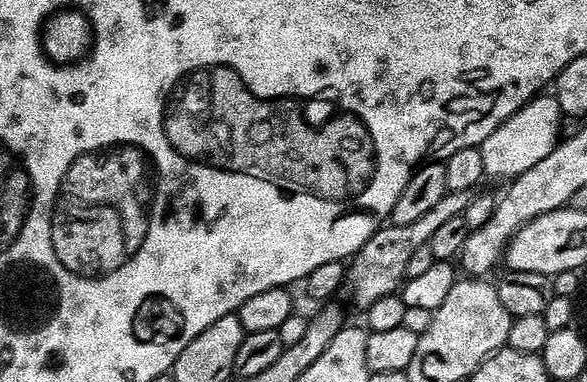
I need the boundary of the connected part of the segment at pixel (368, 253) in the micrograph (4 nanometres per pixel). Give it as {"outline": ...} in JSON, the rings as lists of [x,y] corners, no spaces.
{"outline":[[[446,191],[444,198],[440,198],[440,202],[436,202],[436,206],[432,206],[432,210],[427,210],[421,218],[416,218],[416,222],[408,222],[408,226],[386,222],[373,232],[349,261],[344,281],[344,292],[350,295],[351,302],[358,307],[358,310],[365,310],[368,306],[372,306],[372,302],[377,302],[380,298],[395,295],[406,280],[408,258],[412,258],[415,250],[429,245],[433,232],[443,222],[462,216],[474,195],[473,191]]]}

